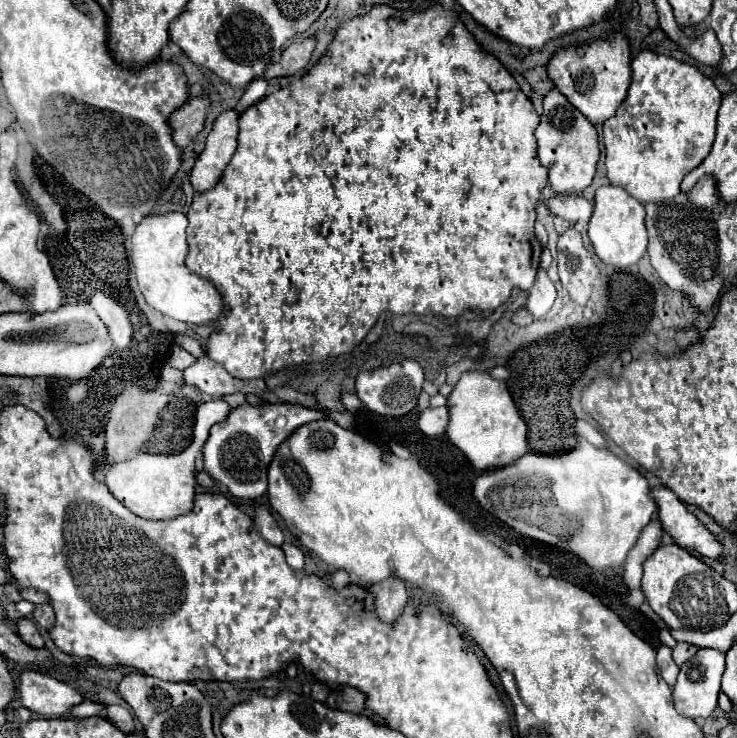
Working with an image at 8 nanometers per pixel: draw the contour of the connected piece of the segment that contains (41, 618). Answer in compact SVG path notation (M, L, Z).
M35 604L35 610L33 610L33 620L41 626L41 628L51 628L53 622L55 622L55 614L53 614L53 608L49 604Z

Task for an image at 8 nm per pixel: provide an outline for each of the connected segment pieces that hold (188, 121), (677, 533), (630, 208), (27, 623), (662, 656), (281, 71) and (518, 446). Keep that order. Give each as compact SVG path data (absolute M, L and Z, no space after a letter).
M191 98L187 104L171 112L167 124L171 128L171 138L179 150L185 150L189 142L203 130L207 108L209 108L207 100Z
M653 486L651 498L659 506L659 520L663 530L669 532L675 544L709 558L717 558L721 554L721 544L715 540L715 536L685 508L685 504L669 488Z
M601 186L595 192L595 208L589 220L589 238L595 246L595 254L605 262L617 268L625 268L635 264L647 248L647 232L645 232L645 208L635 202L623 188L619 186Z
M19 618L15 622L15 626L17 626L17 632L25 644L29 644L33 648L43 648L43 638L41 638L37 626L29 618Z
M661 646L657 650L657 666L661 670L661 676L663 680L669 684L669 686L675 686L675 680L677 680L677 674L679 674L679 666L673 662L671 658L671 648L669 646Z
M307 38L303 42L295 42L291 46L287 46L283 50L281 60L277 64L269 66L265 76L269 76L269 78L281 78L281 76L293 76L293 74L301 72L309 64L313 48L315 48L315 40L313 38Z
M471 370L461 376L447 398L449 408L449 440L469 458L477 470L503 468L517 462L529 452L527 424L519 416L507 384L491 378L489 372Z

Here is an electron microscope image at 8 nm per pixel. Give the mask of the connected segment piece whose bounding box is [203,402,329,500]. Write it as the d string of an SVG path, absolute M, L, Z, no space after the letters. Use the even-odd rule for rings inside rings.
M241 404L231 410L227 420L215 424L209 432L207 442L203 444L205 468L235 498L243 500L259 500L267 492L267 468L275 456L275 450L281 442L285 442L299 426L313 422L313 420L327 420L329 416L321 410L311 410L299 404L265 404L265 406L251 406ZM285 418L285 426L281 424ZM283 436L283 440L281 440Z

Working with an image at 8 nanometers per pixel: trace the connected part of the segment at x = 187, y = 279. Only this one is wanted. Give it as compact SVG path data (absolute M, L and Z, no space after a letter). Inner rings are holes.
M183 212L143 216L131 236L130 263L149 306L181 322L207 324L221 316L223 302L213 284L197 274L187 272L183 262L187 254L186 228L187 217Z

